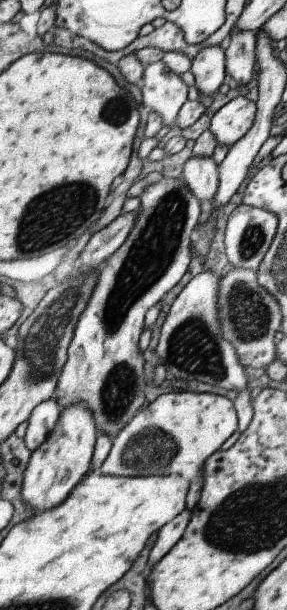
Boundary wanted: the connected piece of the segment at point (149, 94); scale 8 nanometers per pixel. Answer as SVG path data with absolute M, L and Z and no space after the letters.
M160 59L143 68L139 87L141 105L157 113L161 117L162 125L171 127L187 95L188 87L180 75L169 71Z

